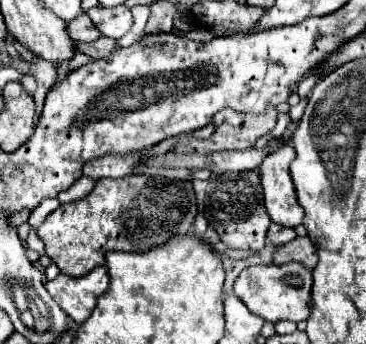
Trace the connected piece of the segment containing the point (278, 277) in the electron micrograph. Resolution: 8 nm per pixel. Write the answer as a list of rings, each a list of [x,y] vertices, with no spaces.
[[[285,263],[285,265],[255,265],[247,267],[235,279],[235,295],[265,321],[305,321],[311,315],[311,283],[313,271],[307,271],[301,263]]]

